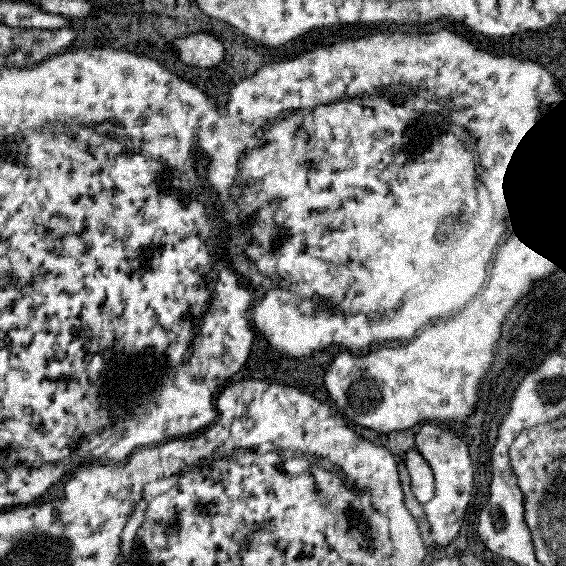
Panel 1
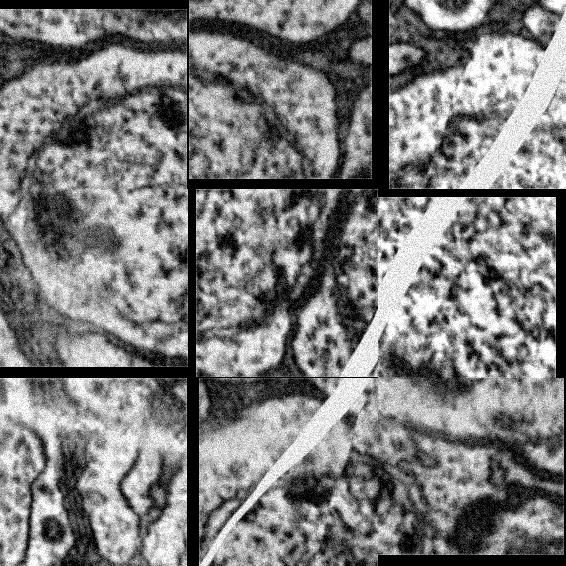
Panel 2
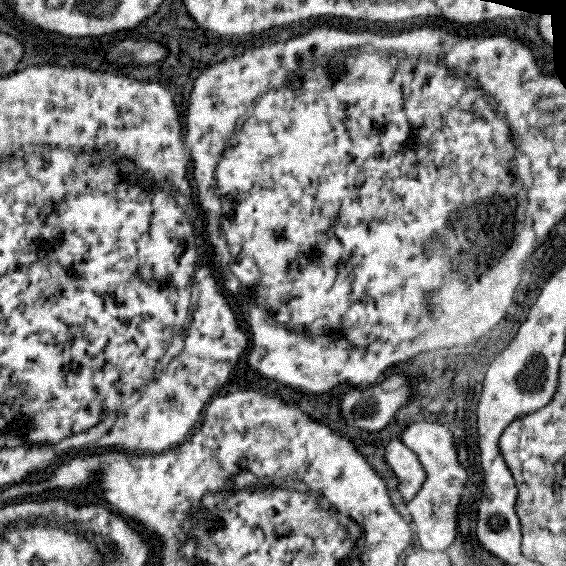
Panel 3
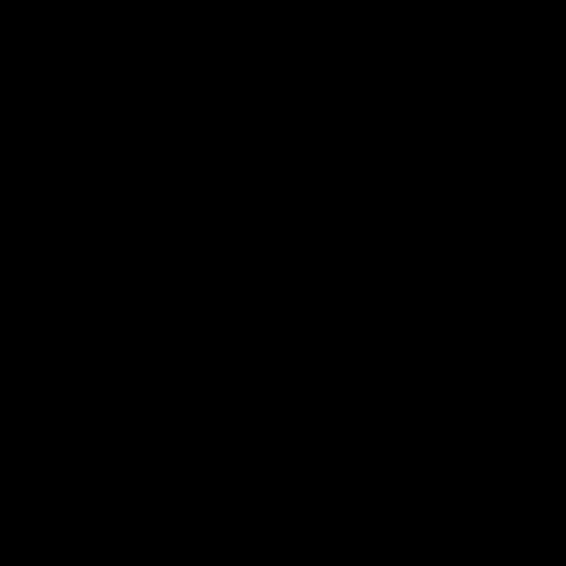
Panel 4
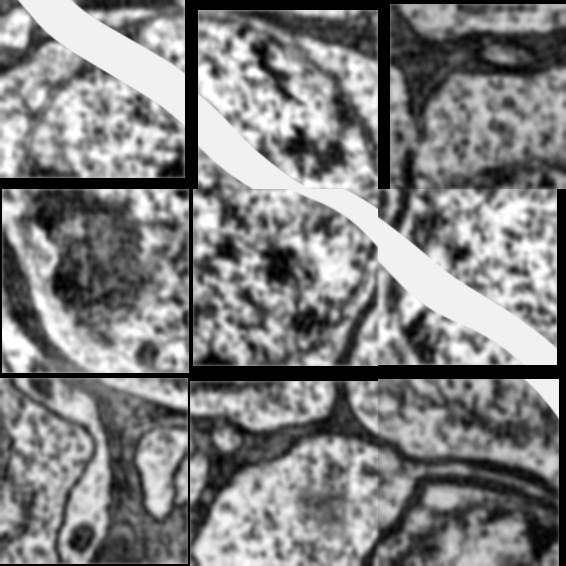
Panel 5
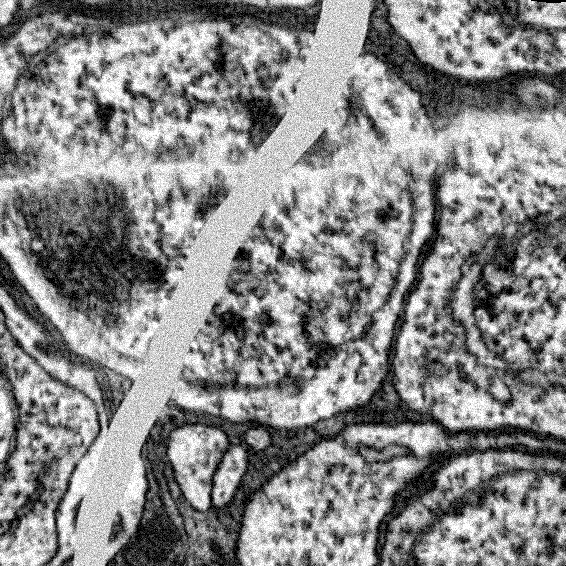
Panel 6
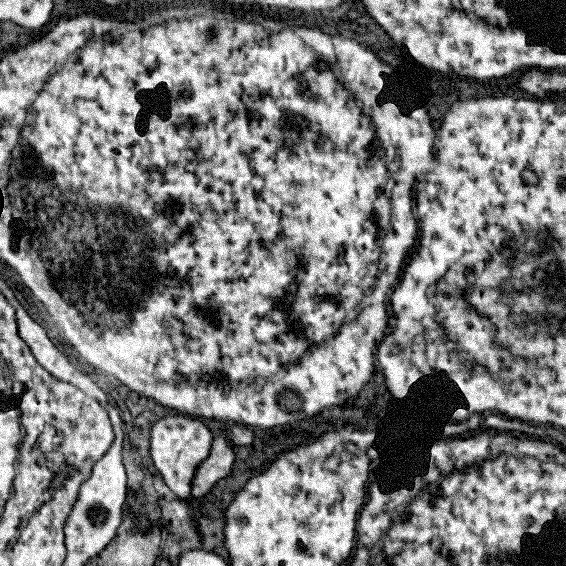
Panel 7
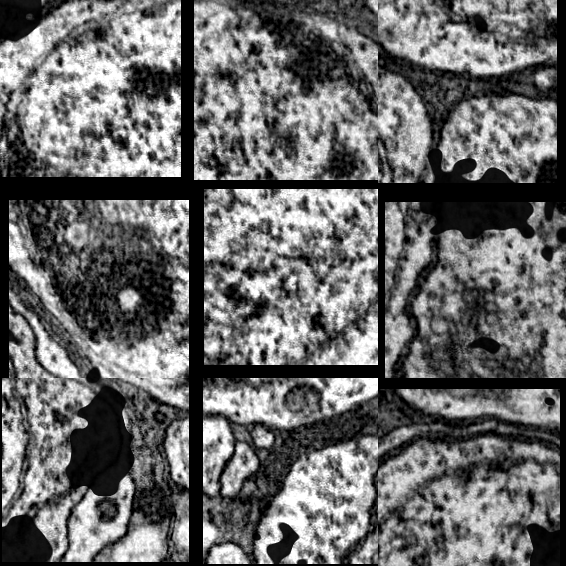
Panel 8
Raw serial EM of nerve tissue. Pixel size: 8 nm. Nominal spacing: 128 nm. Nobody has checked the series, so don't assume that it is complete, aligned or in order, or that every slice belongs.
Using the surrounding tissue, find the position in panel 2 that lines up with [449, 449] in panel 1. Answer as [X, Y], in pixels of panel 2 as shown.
[92, 455]

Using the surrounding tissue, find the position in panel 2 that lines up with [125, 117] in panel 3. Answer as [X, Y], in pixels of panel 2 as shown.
[429, 125]

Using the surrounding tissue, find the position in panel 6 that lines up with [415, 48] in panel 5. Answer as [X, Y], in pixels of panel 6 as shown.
[422, 69]

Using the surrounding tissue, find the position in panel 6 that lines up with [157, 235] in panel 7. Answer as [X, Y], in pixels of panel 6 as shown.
[145, 226]

